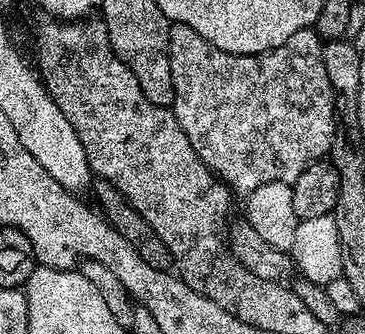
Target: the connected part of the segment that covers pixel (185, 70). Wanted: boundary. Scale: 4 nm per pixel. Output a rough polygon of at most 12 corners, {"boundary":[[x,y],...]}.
{"boundary":[[171,24],[174,118],[238,195],[329,154],[313,28],[266,53]]}

